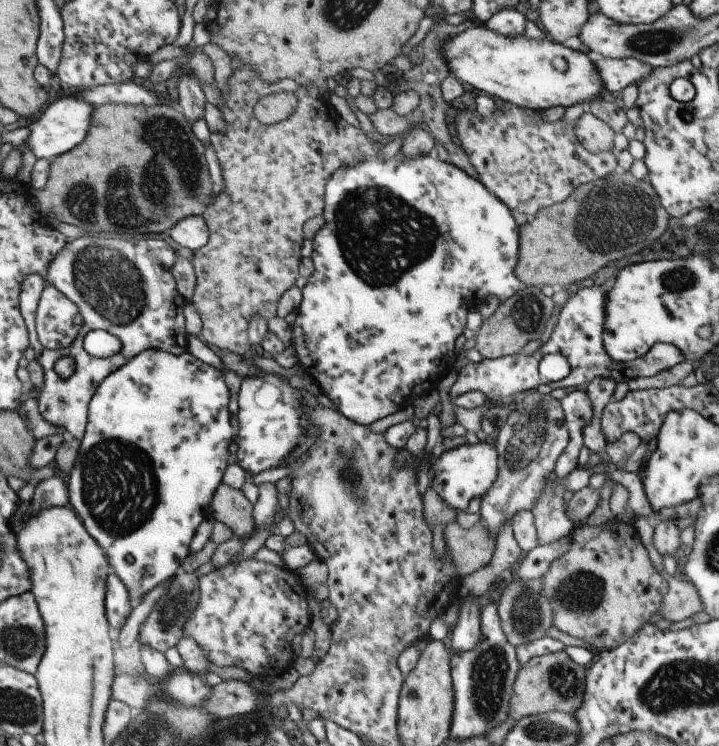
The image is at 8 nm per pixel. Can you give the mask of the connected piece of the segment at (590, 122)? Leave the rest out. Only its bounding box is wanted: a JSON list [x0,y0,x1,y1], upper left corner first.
[574,110,615,153]

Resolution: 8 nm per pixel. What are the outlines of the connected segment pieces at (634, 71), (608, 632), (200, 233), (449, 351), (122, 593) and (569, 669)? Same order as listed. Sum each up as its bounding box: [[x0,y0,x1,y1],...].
[[588,52,654,96],[541,518,668,651],[168,215,209,251],[291,152,524,426],[105,574,132,628],[509,651,586,720]]

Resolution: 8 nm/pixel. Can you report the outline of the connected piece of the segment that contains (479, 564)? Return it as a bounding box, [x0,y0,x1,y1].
[444,522,497,578]

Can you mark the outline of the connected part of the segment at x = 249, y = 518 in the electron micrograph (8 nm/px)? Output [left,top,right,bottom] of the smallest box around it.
[209,483,254,538]

